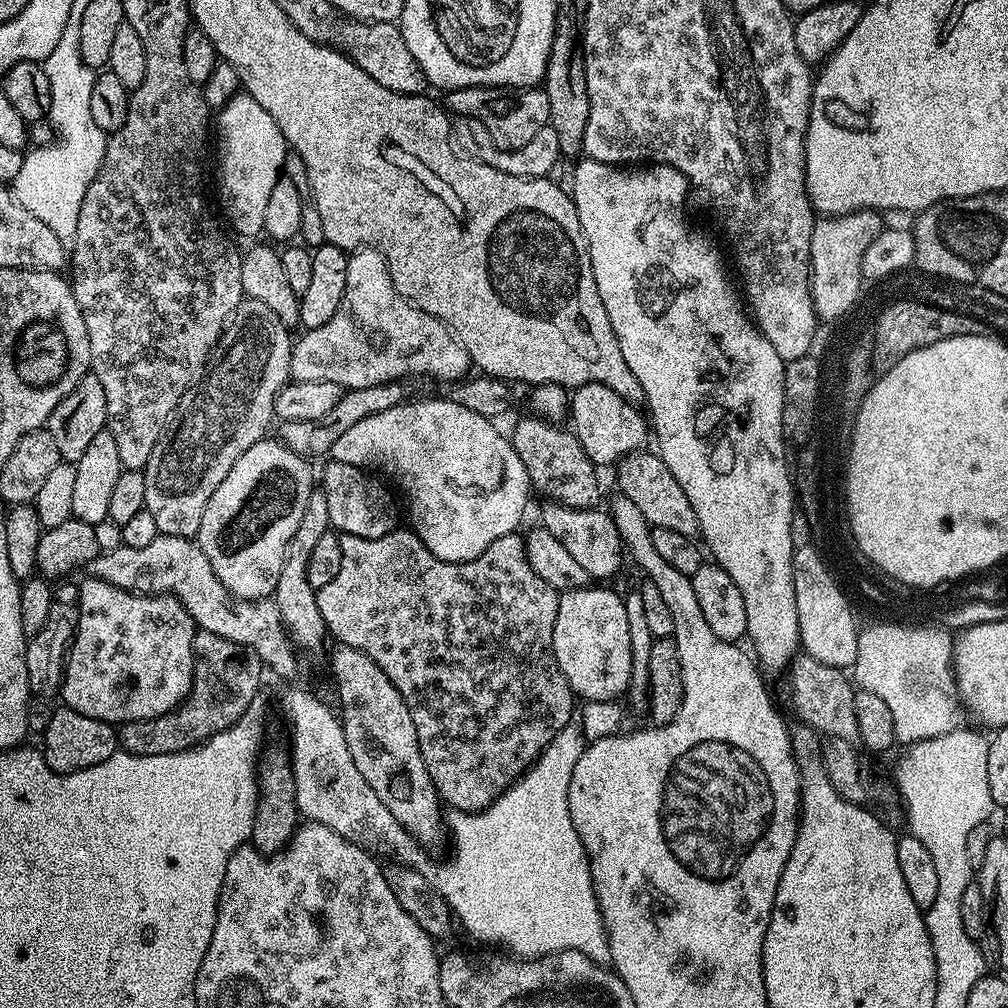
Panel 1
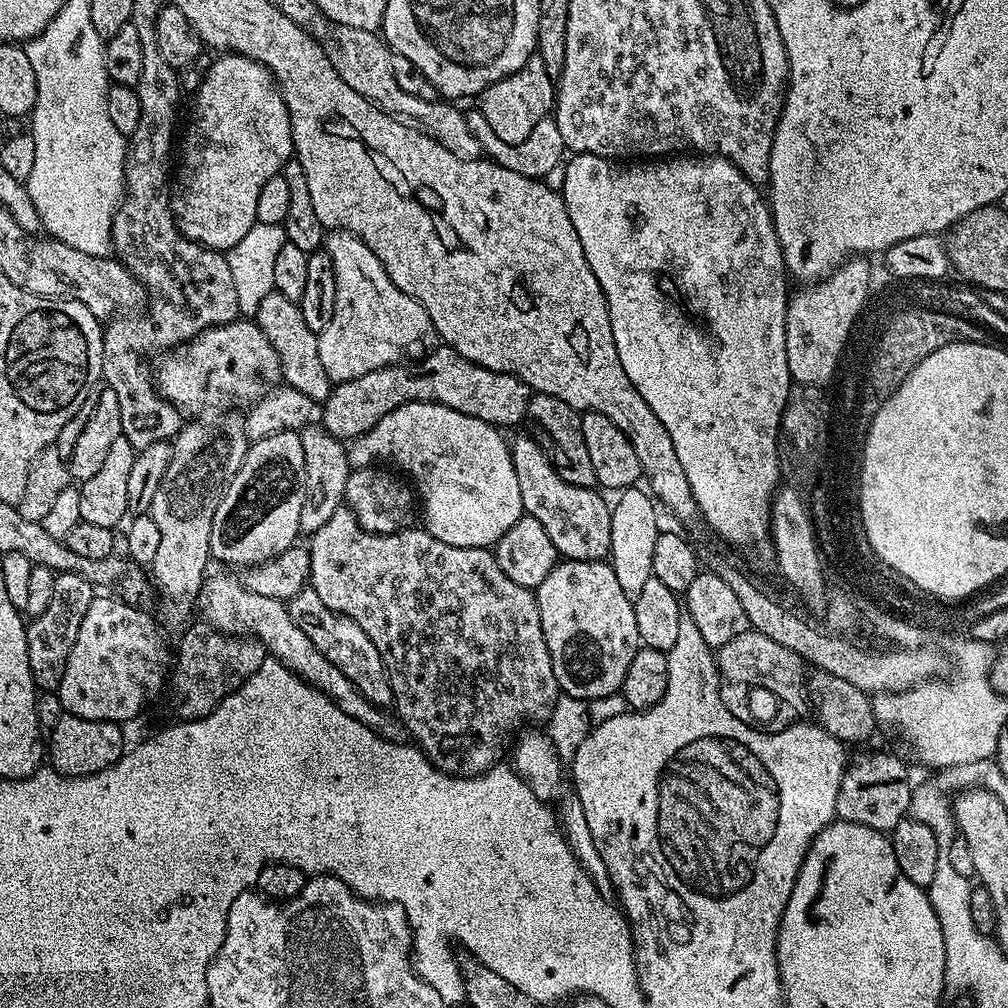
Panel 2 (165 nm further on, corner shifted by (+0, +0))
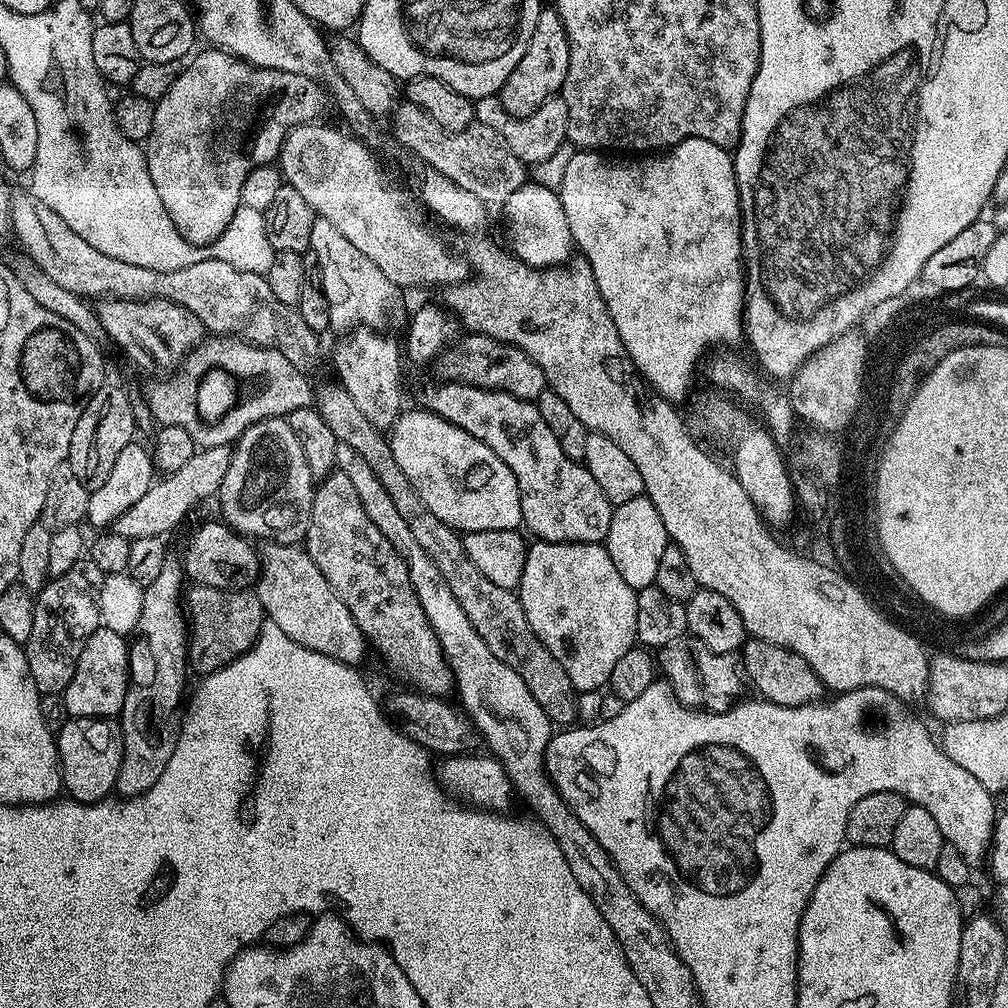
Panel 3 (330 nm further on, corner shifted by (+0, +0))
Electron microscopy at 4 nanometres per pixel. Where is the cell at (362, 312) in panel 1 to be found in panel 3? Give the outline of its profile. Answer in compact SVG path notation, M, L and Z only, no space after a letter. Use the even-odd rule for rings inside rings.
M317 218L314 222L314 230L310 230L310 251L316 256L316 261L320 267L320 284L326 294L326 302L330 310L330 325L333 329L344 328L340 330L351 330L361 326L378 326L383 320L384 315L392 308L392 303L396 300L398 289L396 285L349 242L338 230L338 226L333 226L331 222Z

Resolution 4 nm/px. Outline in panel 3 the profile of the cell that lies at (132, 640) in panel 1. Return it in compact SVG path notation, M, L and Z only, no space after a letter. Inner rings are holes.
M103 626L96 628L94 634L86 638L86 646L82 646L82 654L78 654L78 666L74 670L74 678L70 678L70 686L66 686L62 694L69 717L119 717L130 683L129 659L130 644L125 637Z

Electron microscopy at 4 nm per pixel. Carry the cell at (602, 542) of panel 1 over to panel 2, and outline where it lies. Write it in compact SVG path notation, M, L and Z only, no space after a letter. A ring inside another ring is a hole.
M531 434L511 437L510 447L514 474L518 474L518 490L522 490L525 513L542 524L559 555L566 560L604 560L612 551L612 508L609 501L604 501L596 488L583 488L566 482L566 478L562 478L558 470L554 470L547 454L540 449Z

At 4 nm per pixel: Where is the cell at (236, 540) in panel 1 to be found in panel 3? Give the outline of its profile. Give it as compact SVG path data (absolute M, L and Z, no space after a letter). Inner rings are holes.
M272 416L246 429L232 448L230 466L222 478L218 493L219 515L233 532L245 538L257 536L260 542L300 544L308 529L313 491L314 477L310 466L306 466L306 454L302 454L302 446L294 430L290 430L287 419Z

